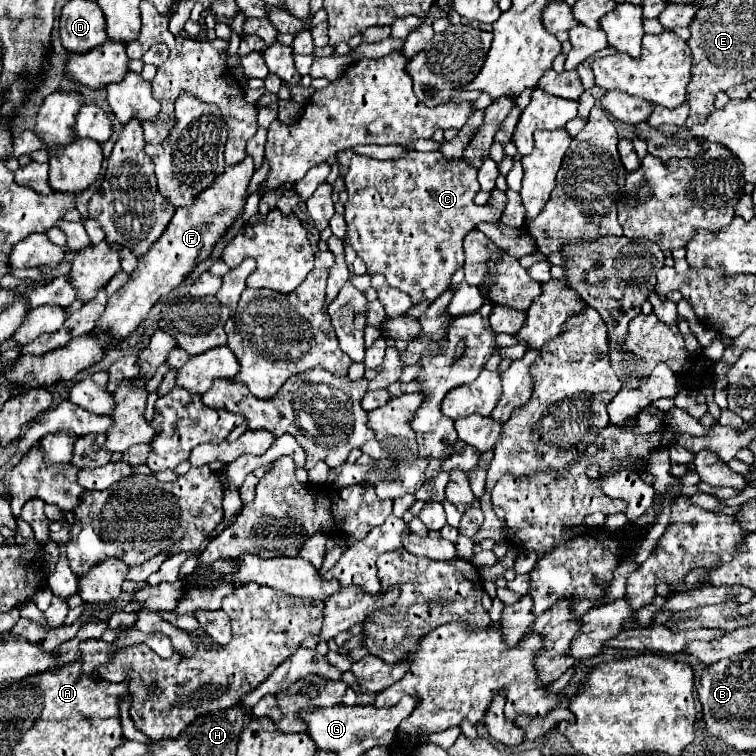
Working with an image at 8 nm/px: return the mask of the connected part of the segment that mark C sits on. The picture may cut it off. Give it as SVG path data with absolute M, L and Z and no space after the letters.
M408 152L402 158L376 160L370 156L354 156L344 178L348 188L346 224L348 242L356 254L366 262L368 274L382 274L392 288L408 294L412 304L434 302L450 288L452 274L464 264L462 240L480 222L498 222L502 212L492 206L476 206L474 196L480 190L476 168L466 160L446 160L440 152Z

